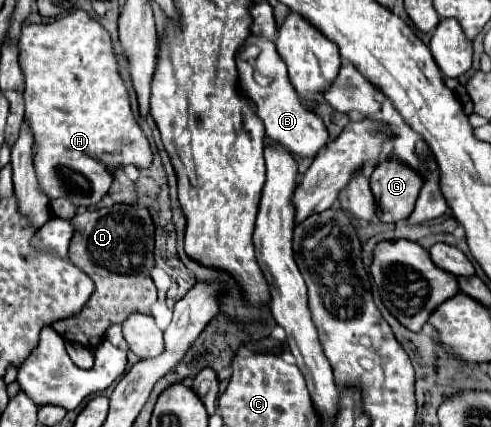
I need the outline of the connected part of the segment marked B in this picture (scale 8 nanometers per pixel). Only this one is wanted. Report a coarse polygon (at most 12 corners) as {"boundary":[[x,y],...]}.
{"boundary":[[274,42],[256,66],[238,58],[240,90],[256,104],[266,136],[300,158],[330,144],[326,124],[300,104]]}

